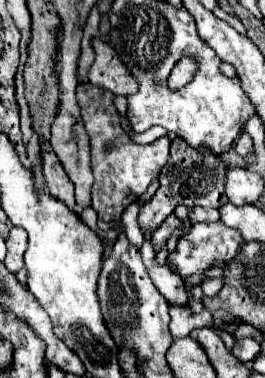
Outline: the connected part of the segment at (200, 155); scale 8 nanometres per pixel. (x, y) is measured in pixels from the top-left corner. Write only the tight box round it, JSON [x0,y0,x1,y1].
[138,138,228,232]

